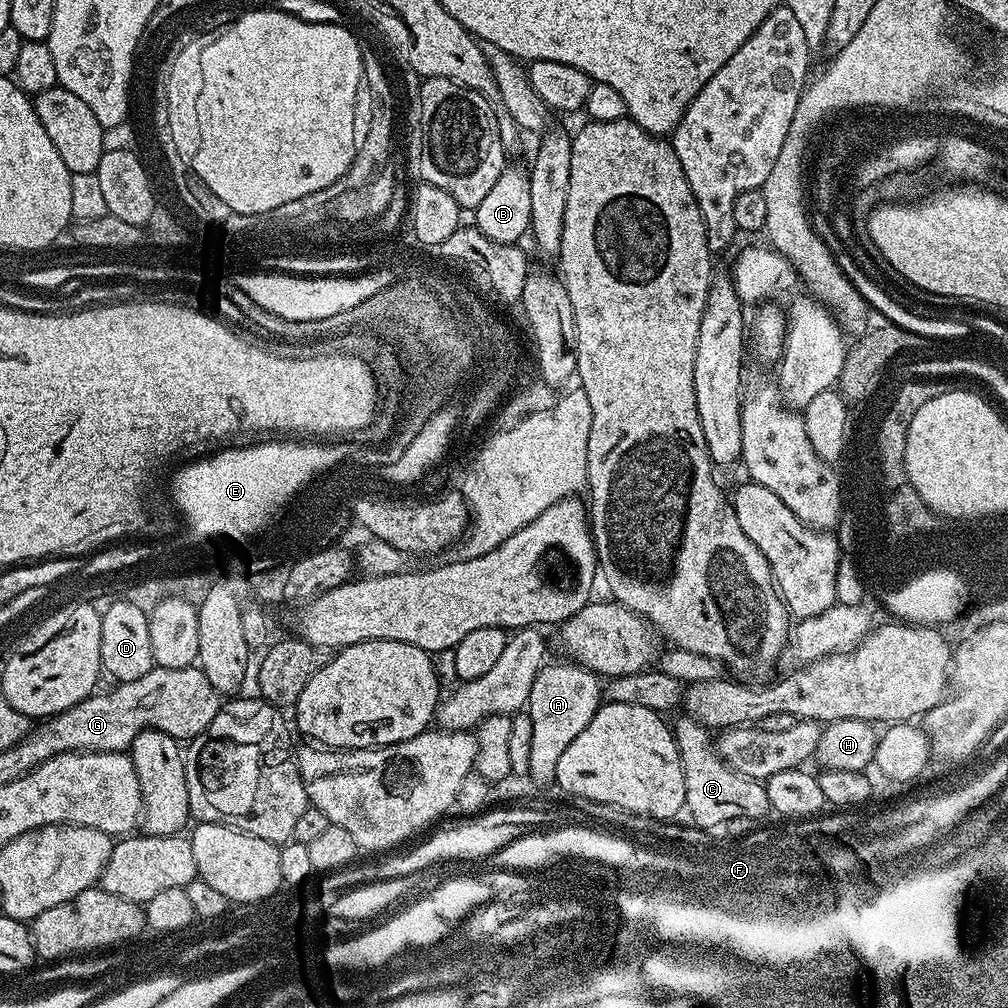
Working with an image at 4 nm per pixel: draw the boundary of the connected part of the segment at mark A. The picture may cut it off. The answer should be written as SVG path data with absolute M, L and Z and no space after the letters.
M575 662L567 663L545 663L538 678L534 678L534 686L530 686L526 711L532 719L534 735L530 741L528 776L536 784L551 785L555 781L558 758L590 726L590 718L594 718L602 703L602 684L596 673Z

